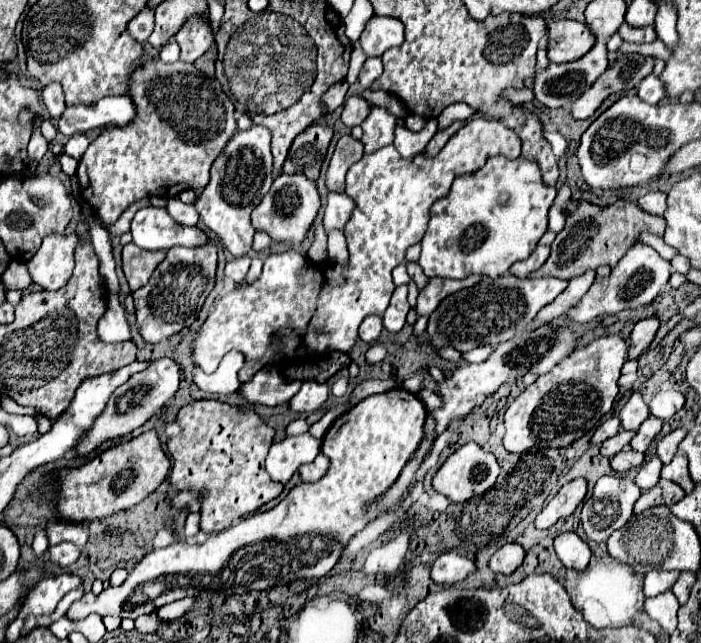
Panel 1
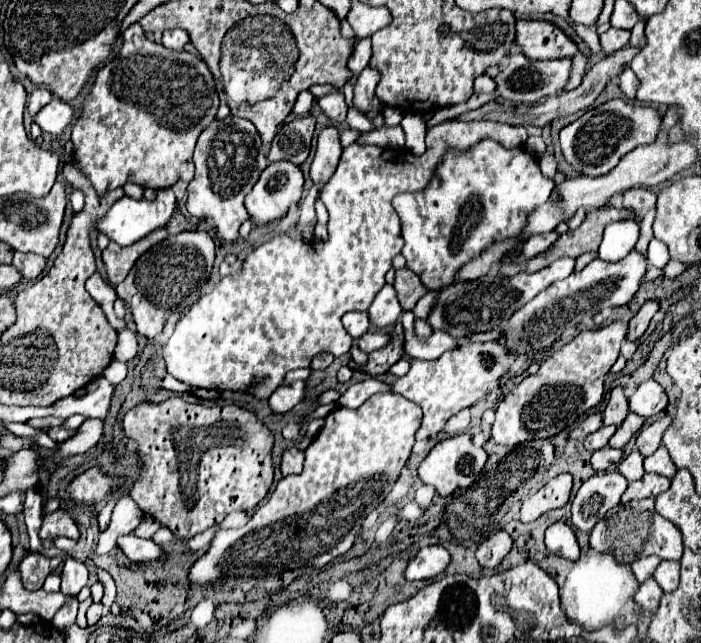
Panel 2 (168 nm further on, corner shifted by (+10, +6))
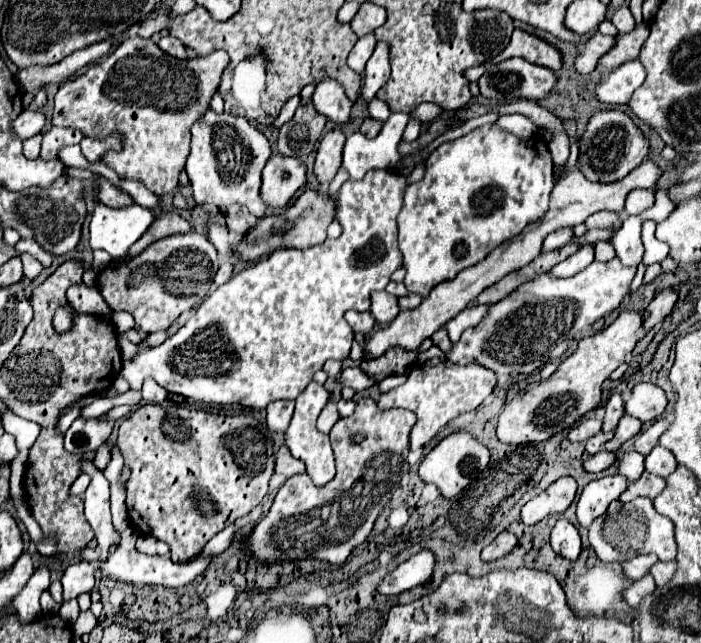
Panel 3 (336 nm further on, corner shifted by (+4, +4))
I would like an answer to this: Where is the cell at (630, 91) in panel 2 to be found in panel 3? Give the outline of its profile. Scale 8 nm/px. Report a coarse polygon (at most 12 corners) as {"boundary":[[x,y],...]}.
{"boundary":[[630,60],[602,78],[596,96],[628,104],[646,72]]}

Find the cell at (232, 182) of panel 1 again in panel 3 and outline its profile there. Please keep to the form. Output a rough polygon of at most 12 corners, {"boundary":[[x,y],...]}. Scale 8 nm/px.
{"boundary":[[206,110],[190,132],[194,202],[262,218],[268,138]]}

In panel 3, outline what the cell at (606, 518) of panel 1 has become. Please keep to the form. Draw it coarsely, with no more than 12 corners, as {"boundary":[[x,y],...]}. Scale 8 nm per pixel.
{"boundary":[[622,474],[586,484],[576,506],[588,528],[620,498],[628,480]]}

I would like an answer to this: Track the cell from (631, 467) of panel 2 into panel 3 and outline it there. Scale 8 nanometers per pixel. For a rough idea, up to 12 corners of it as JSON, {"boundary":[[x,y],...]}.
{"boundary":[[636,450],[626,452],[620,474],[630,482],[642,476],[644,456]]}

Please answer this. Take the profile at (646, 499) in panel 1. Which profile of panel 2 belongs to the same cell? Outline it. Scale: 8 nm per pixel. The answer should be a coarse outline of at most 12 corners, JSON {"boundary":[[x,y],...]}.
{"boundary":[[644,474],[630,482],[622,504],[634,498],[658,496],[670,480],[660,474]]}

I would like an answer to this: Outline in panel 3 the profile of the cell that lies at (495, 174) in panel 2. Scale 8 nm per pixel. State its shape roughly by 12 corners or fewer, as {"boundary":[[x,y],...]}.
{"boundary":[[546,142],[440,144],[398,214],[426,296],[546,212]]}

